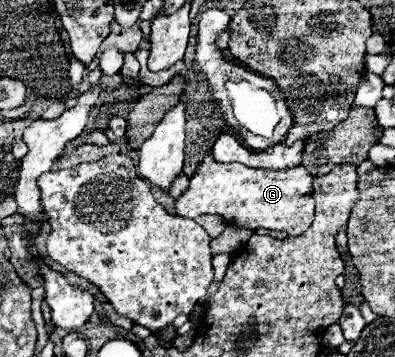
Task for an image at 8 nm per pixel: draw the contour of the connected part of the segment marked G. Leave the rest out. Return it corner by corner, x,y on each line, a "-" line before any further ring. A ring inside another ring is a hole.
208,150
206,158
196,168
196,174
190,176
188,190
180,194
180,198
176,198
174,204
176,204
176,214
186,218
196,218
200,214
218,214
228,224
240,228
286,230
290,236
298,236
310,228
314,218
314,206
308,202
310,194
312,194
312,176
302,164
288,170
262,170
262,168
248,168
244,164
220,164
212,160
212,150

